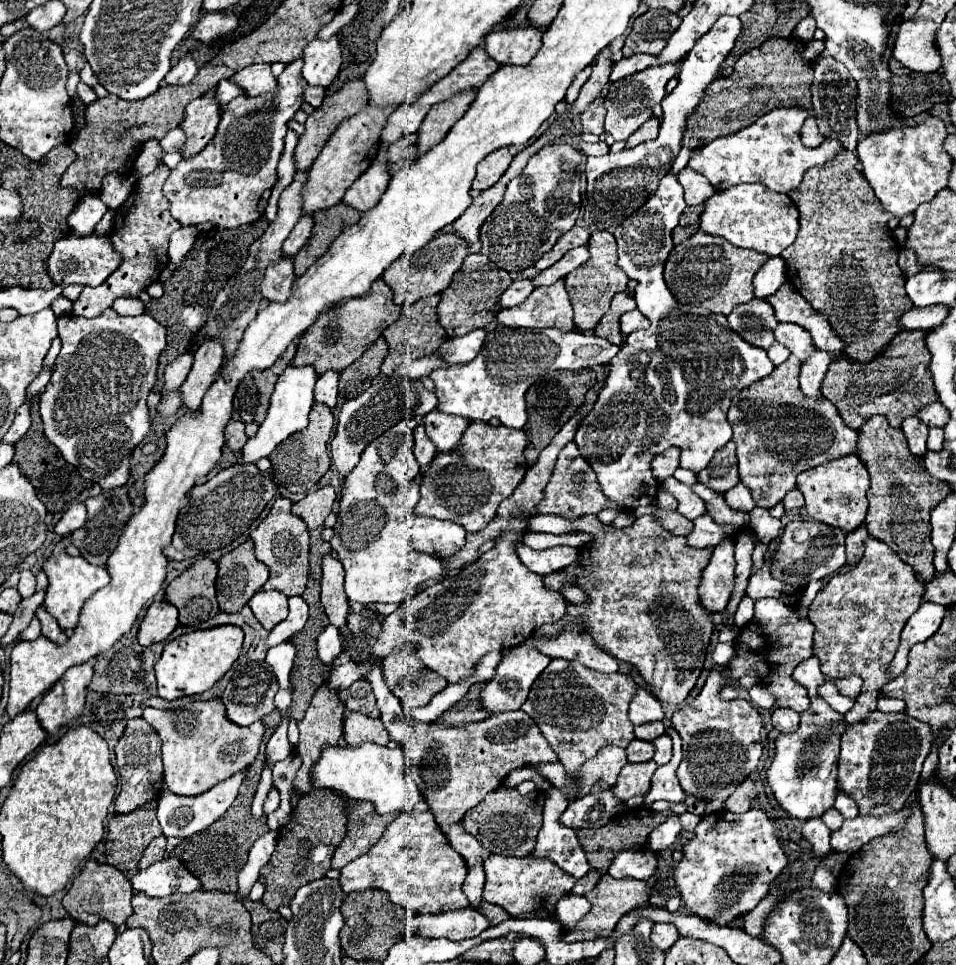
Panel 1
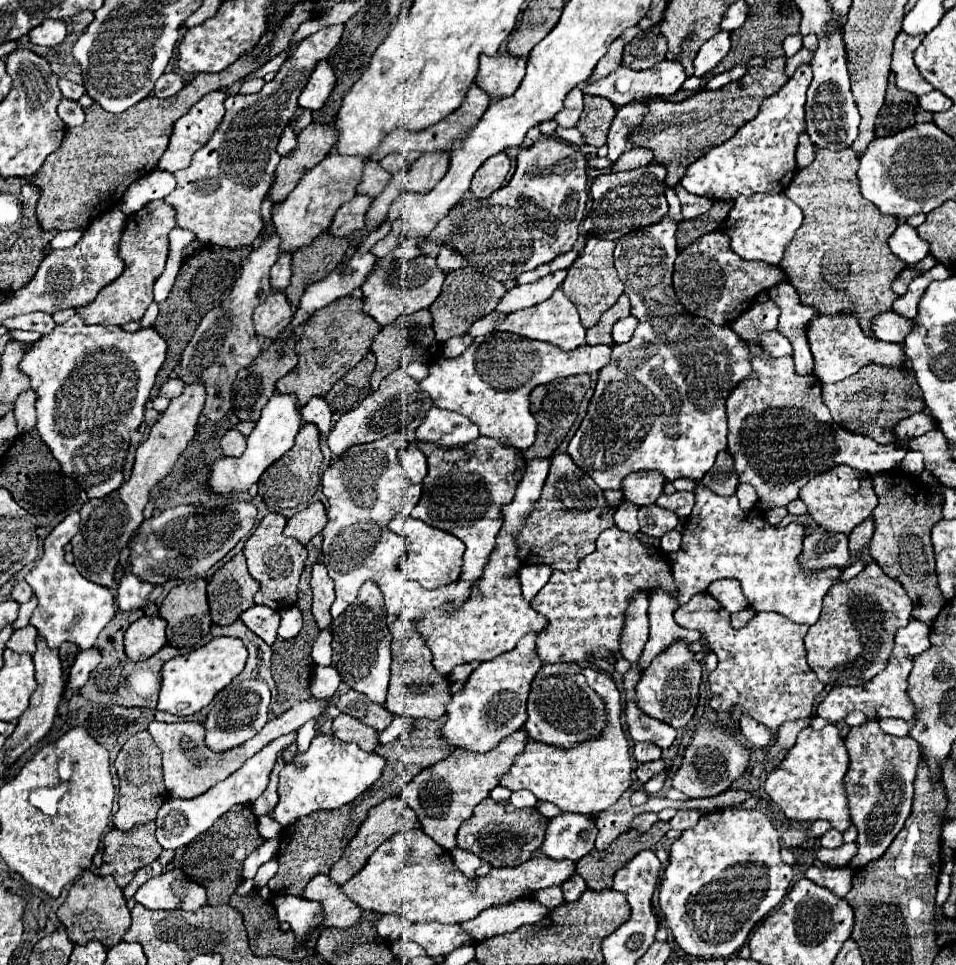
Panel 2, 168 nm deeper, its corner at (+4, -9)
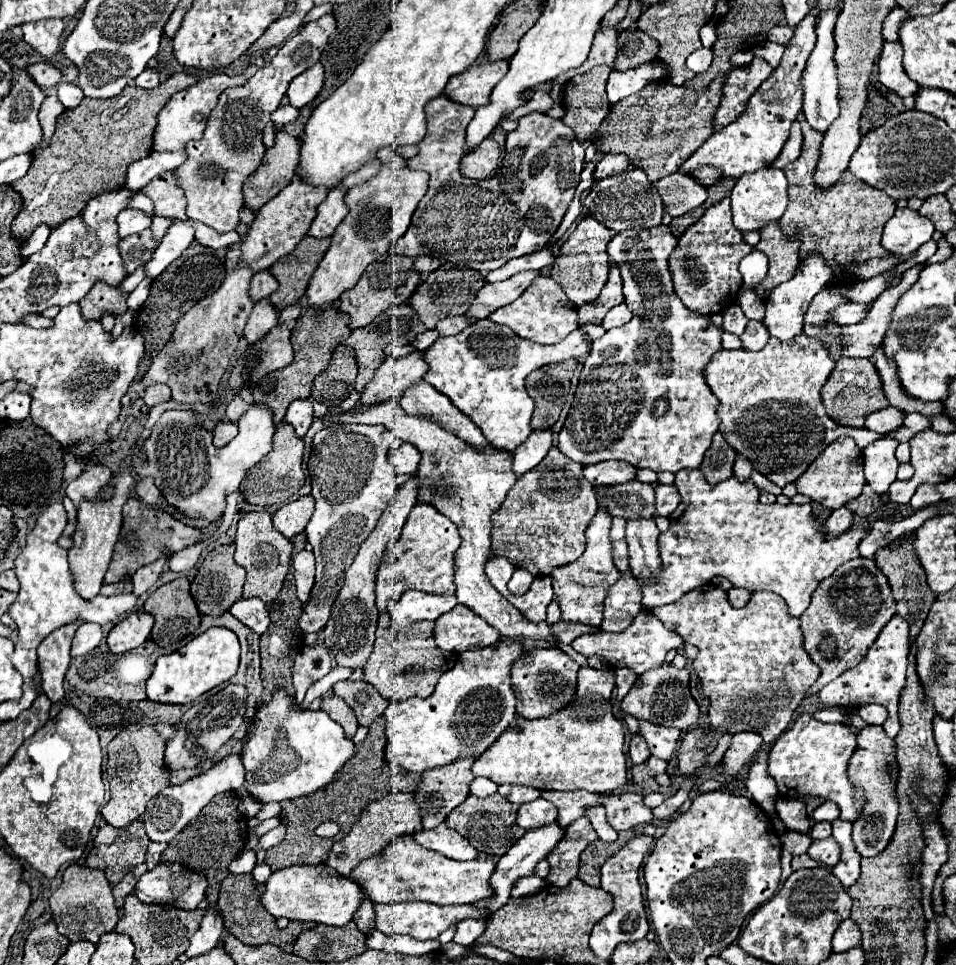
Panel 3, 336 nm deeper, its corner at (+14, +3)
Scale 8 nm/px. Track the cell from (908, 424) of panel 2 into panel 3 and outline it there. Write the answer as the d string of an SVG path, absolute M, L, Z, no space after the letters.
M888 406L888 408L880 410L880 412L872 412L866 418L864 428L872 430L876 434L888 434L888 432L898 430L902 426L902 420L904 420L904 414L900 410L894 410L892 406Z

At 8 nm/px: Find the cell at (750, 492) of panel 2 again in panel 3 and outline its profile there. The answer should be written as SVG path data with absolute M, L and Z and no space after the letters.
M738 454L736 464L734 464L734 476L736 476L736 478L742 478L742 480L748 480L752 470L754 470L754 466L746 460L746 456L744 456L744 454Z

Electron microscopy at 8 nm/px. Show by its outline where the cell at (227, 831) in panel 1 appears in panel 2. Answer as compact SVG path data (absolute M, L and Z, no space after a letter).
M248 804L234 806L228 814L218 818L216 824L208 832L204 832L198 840L176 850L176 856L170 866L180 868L190 880L194 880L196 884L202 884L208 890L208 904L214 904L214 906L226 904L234 894L236 886L242 882L244 858L264 842L264 838L256 828L256 820L258 818L254 816Z

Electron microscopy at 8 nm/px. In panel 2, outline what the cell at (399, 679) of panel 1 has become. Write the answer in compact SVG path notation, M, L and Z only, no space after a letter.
M396 616L396 622L390 624L392 634L392 676L386 696L386 708L392 714L414 716L414 718L430 718L436 720L446 712L446 704L450 702L448 694L448 676L440 678L436 670L432 670L432 654L424 646L424 640L414 630L413 620L404 616Z

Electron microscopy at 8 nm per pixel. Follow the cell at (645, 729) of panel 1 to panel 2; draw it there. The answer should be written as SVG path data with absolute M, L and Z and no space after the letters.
M636 742L634 744L634 758L636 762L650 762L650 760L658 760L662 756L662 750L652 744L652 742Z

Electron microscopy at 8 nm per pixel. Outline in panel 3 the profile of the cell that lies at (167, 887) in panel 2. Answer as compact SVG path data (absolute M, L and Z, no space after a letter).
M158 864L146 872L134 890L146 904L170 904L182 910L196 910L204 900L206 878L180 864Z

